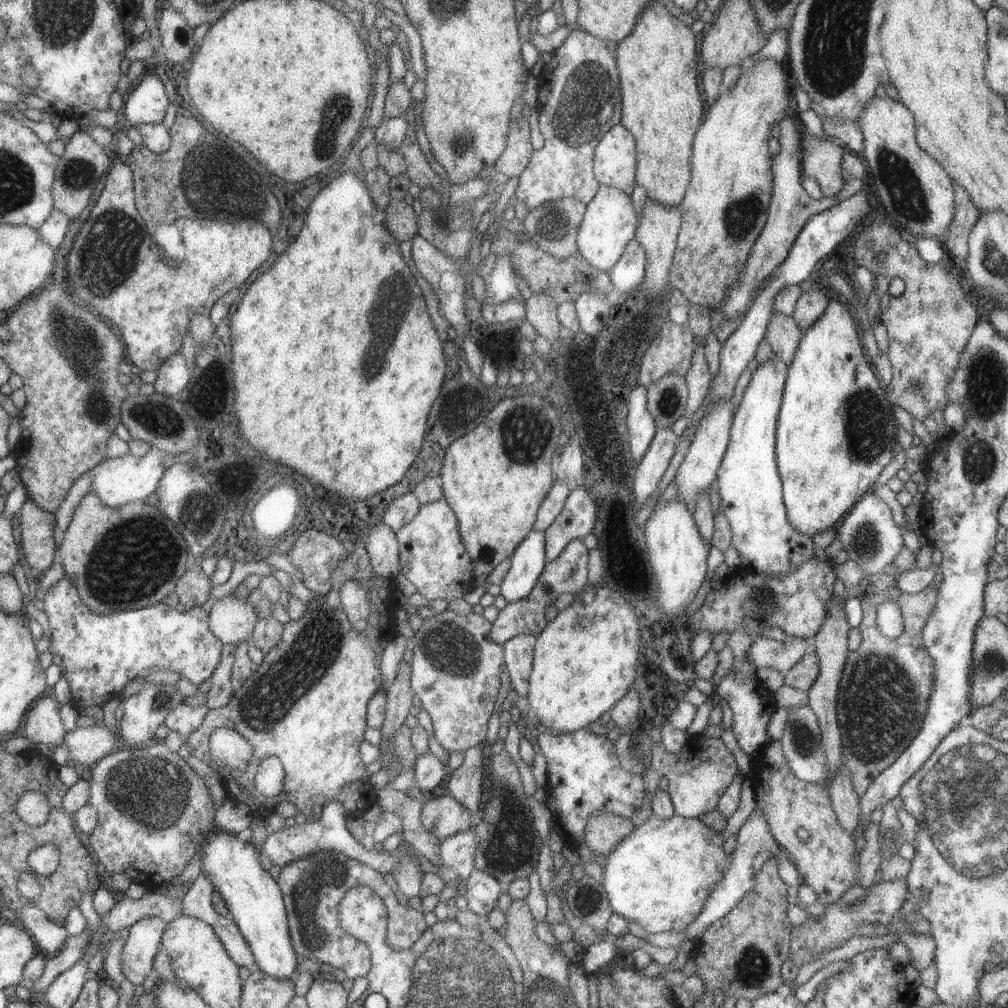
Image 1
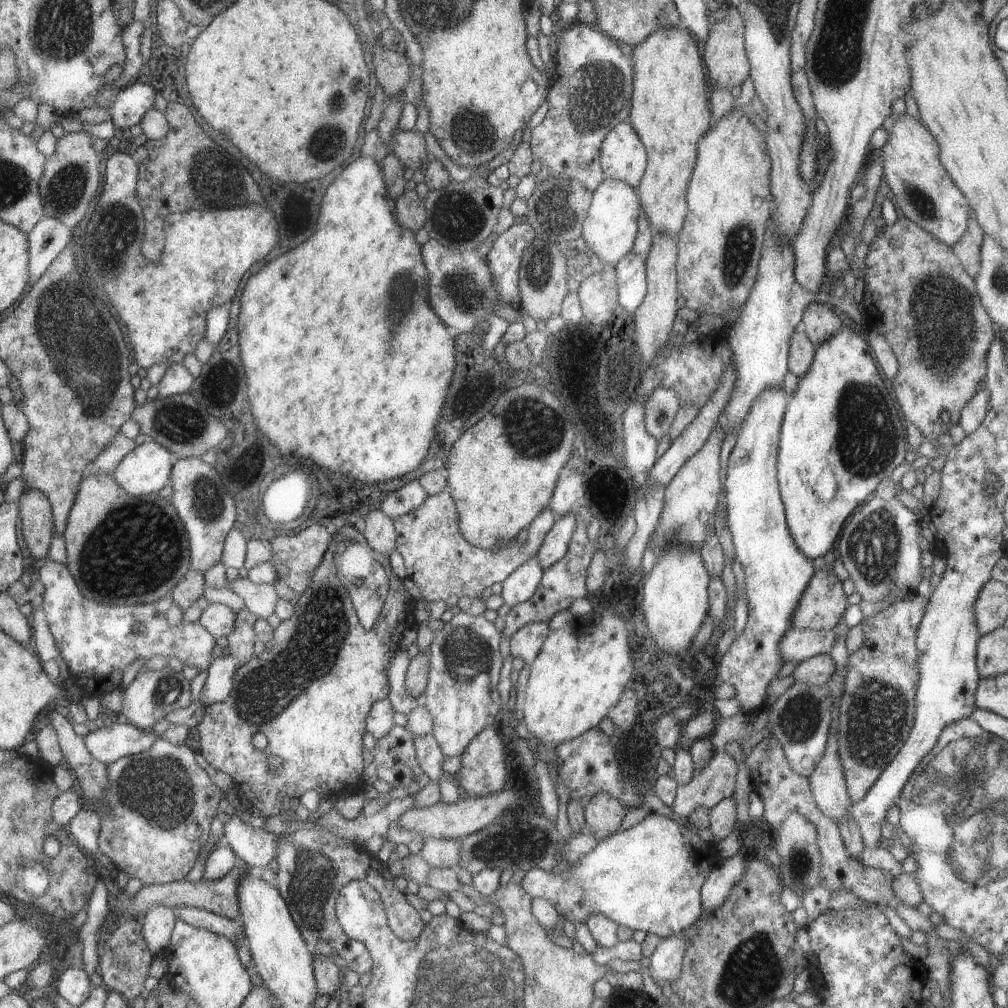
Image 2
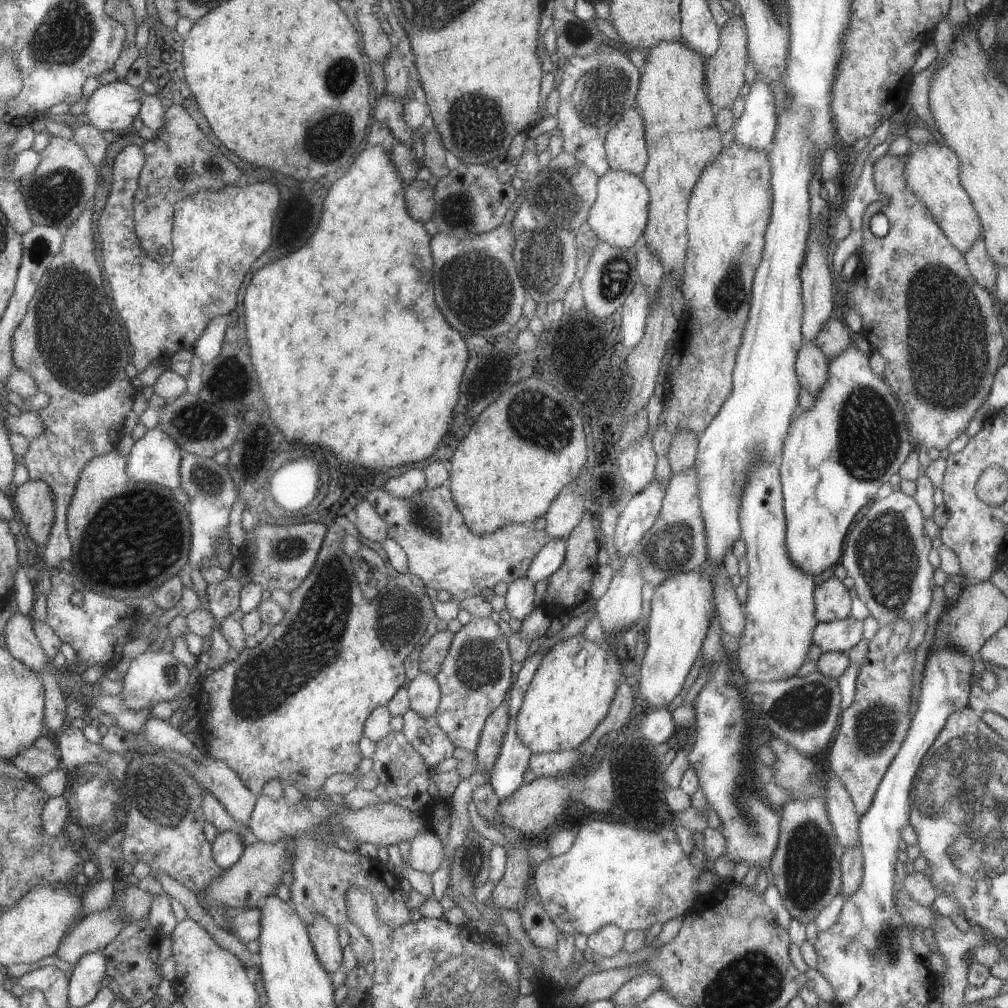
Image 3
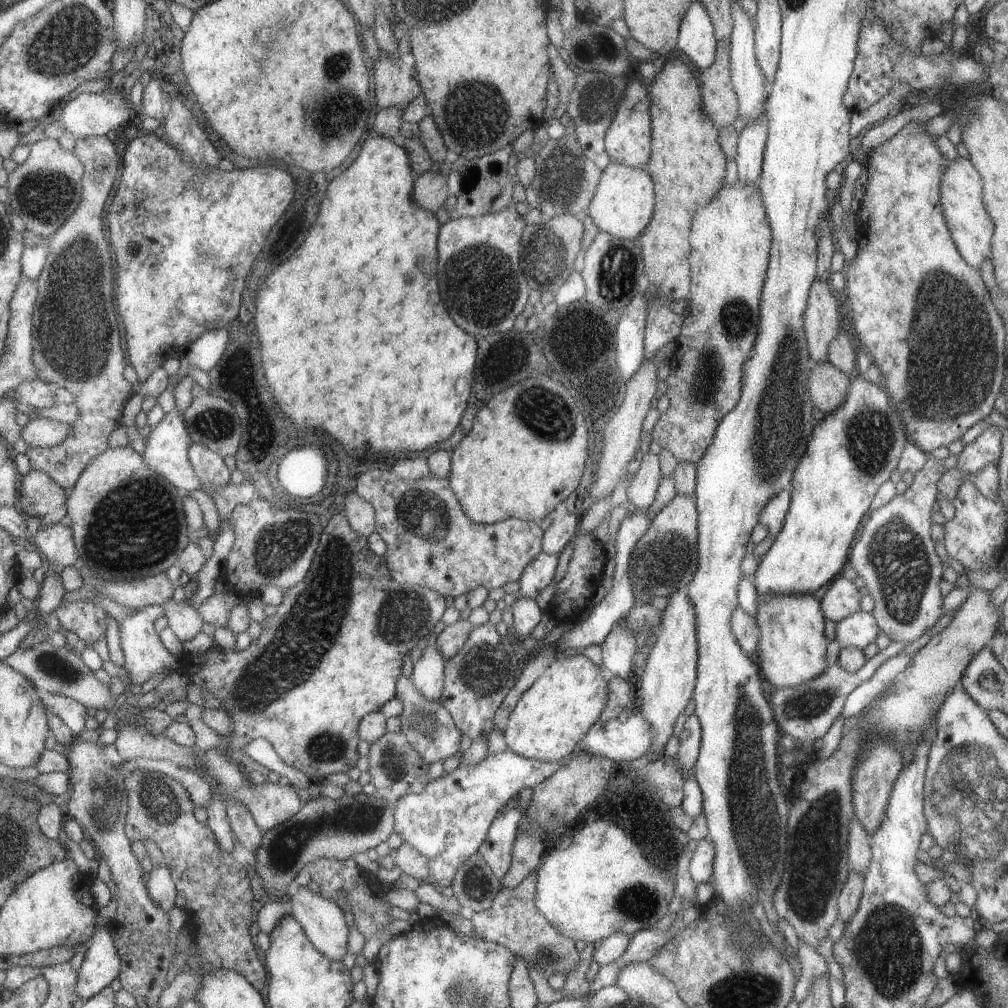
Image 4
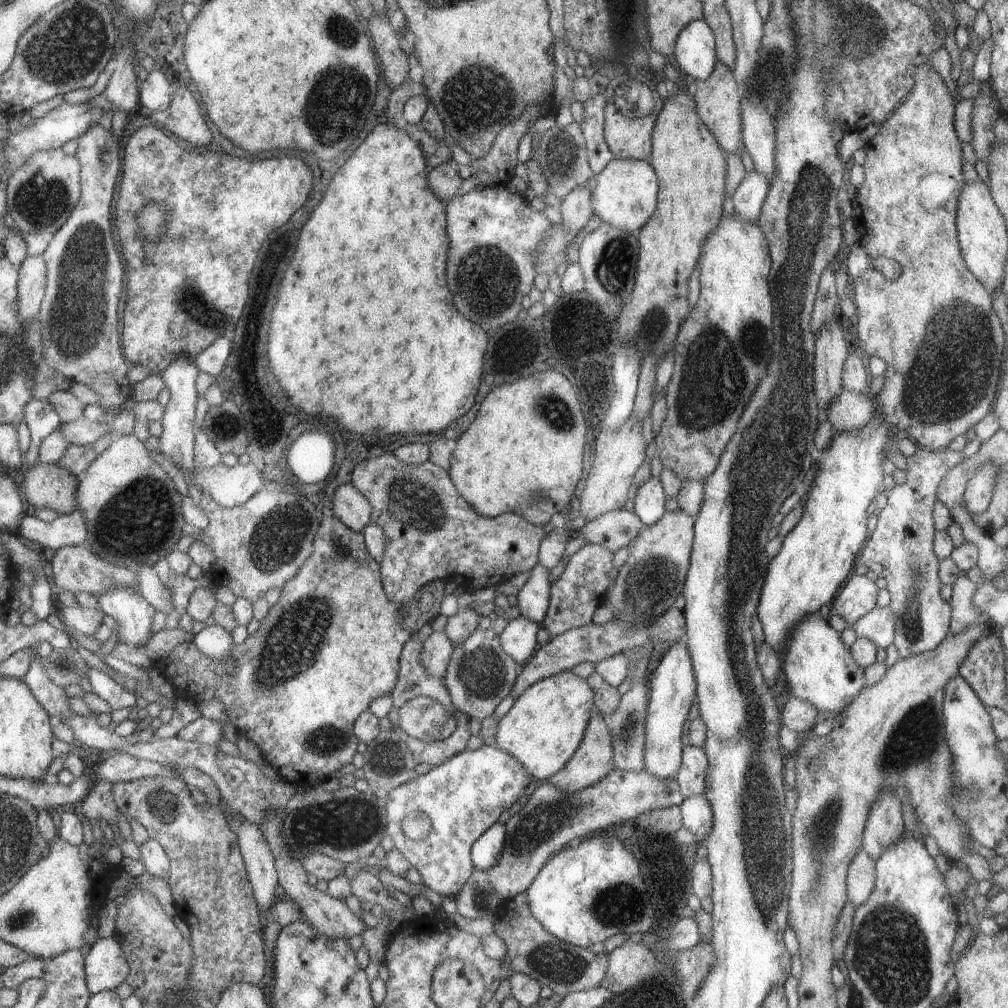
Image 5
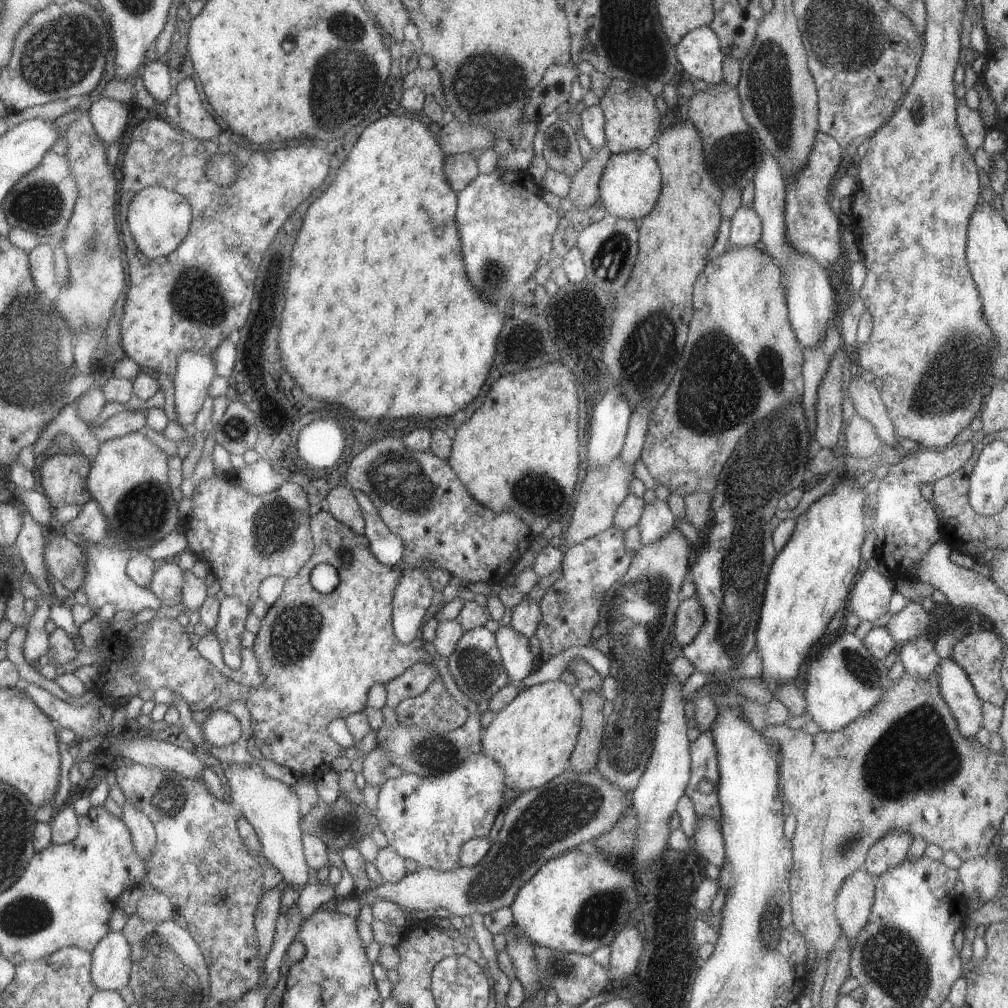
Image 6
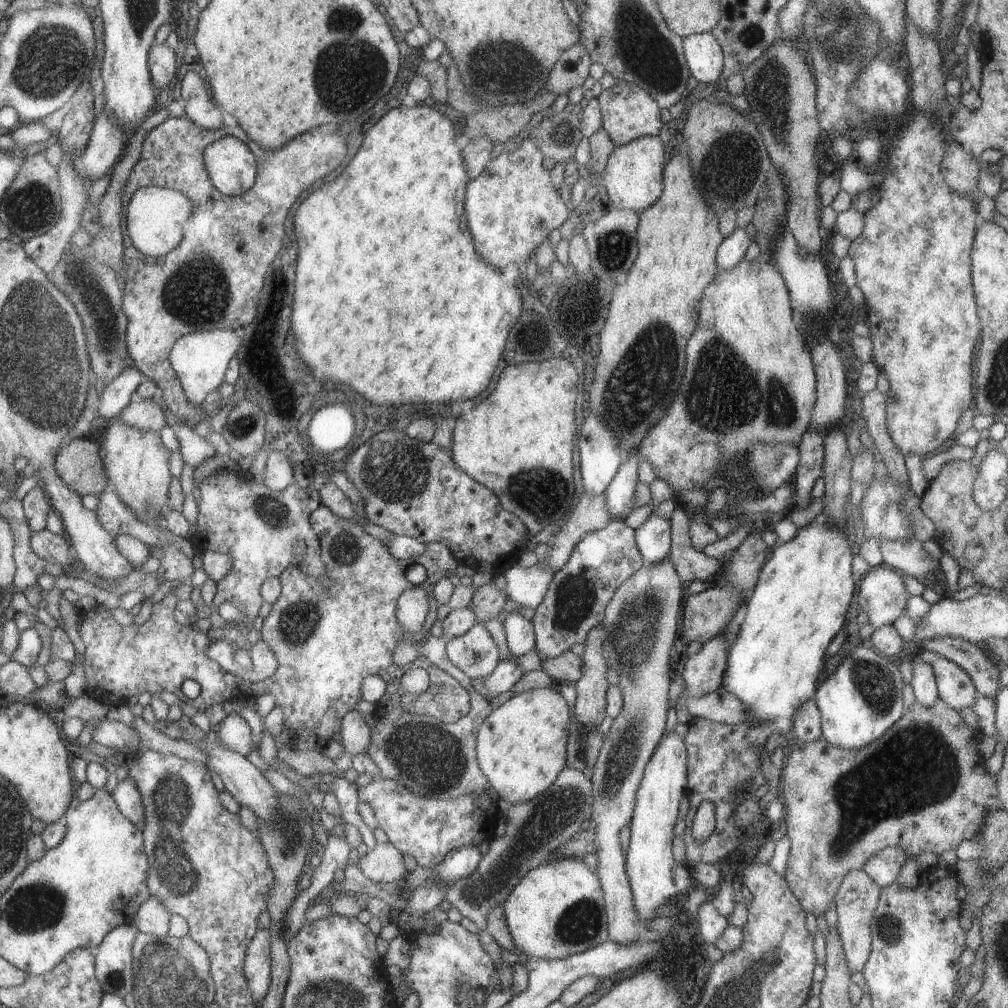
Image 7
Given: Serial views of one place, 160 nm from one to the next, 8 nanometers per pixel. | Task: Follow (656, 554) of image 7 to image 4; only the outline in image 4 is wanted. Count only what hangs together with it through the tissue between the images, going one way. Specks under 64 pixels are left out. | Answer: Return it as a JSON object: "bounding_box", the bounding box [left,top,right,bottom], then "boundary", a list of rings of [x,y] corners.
{"bounding_box":[625,451,661,509],"boundary":[[[649,451],[638,454],[639,468],[631,476],[625,486],[626,497],[637,509],[645,509],[650,506],[655,498],[655,490],[661,478],[658,456]]]}

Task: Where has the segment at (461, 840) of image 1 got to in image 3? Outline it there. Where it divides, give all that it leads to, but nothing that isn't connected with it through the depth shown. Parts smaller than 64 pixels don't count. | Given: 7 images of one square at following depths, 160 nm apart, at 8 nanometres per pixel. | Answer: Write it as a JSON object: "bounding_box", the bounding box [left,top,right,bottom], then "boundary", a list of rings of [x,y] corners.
{"bounding_box":[409,828,443,875],"boundary":[[[425,828],[410,840],[409,867],[431,875],[443,862],[441,841],[430,828]]]}

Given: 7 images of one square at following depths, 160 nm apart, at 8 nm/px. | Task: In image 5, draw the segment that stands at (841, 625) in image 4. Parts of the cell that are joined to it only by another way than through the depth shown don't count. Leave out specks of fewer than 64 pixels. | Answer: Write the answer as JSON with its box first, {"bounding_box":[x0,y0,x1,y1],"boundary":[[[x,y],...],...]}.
{"bounding_box":[847,607,894,648],"boundary":[[[873,607],[847,625],[856,637],[871,640],[879,648],[885,648],[894,639],[894,616],[888,608]]]}

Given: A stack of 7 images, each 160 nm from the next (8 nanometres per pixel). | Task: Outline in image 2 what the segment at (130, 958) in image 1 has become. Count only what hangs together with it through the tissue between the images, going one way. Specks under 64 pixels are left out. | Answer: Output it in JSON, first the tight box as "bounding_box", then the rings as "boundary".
{"bounding_box":[140,904,177,955],"boundary":[[[152,904],[141,918],[140,937],[143,938],[146,948],[153,955],[161,954],[167,948],[177,920],[169,907],[163,904]]]}

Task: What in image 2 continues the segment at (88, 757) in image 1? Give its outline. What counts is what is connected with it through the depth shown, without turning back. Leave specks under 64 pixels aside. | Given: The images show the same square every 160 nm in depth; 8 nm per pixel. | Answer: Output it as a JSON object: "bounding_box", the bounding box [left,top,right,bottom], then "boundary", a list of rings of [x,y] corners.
{"bounding_box":[82,720,159,764],"boundary":[[[114,720],[112,726],[90,729],[82,739],[95,760],[109,764],[118,758],[143,752],[159,736],[153,730],[142,731],[129,722]]]}

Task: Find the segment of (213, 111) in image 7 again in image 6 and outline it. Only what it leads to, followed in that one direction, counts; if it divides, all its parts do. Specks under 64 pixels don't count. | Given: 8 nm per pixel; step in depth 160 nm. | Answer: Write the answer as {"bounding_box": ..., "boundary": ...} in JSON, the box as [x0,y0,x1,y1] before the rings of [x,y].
{"bounding_box":[174,79,220,141],"boundary":[[[192,79],[181,80],[174,92],[178,96],[178,116],[174,122],[177,127],[199,140],[213,141],[220,133],[219,126],[203,108],[201,96],[195,90],[195,82]]]}

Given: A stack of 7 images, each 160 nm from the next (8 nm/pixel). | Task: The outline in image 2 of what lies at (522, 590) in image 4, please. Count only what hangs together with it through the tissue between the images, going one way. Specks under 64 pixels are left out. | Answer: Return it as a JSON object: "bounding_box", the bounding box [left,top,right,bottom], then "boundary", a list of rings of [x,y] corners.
{"bounding_box":[536,510,576,570],"boundary":[[[575,510],[563,513],[555,519],[551,528],[545,533],[536,555],[543,570],[557,562],[567,552],[571,535],[576,529]]]}

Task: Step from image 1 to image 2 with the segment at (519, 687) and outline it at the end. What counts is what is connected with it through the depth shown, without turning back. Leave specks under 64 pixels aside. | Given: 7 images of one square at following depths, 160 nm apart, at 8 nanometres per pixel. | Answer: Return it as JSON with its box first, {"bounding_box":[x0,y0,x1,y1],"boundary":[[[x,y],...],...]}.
{"bounding_box":[510,622,549,666],"boundary":[[[530,622],[510,636],[510,655],[521,658],[525,666],[530,666],[537,656],[549,629],[544,622]]]}

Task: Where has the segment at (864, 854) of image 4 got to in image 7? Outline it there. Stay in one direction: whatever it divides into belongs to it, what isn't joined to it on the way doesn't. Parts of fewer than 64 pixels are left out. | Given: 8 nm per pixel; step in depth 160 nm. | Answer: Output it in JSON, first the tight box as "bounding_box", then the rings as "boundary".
{"bounding_box":[834,870,880,972],"boundary":[[[850,870],[840,880],[834,896],[837,914],[836,931],[842,942],[842,949],[849,972],[860,971],[870,951],[870,920],[878,903],[880,888],[865,874],[863,870]]]}

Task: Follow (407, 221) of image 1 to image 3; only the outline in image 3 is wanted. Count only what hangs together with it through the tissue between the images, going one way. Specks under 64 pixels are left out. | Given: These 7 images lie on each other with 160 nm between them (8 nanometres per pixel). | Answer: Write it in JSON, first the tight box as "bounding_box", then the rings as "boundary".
{"bounding_box":[404,179,433,224],"boundary":[[[413,179],[404,186],[404,203],[409,216],[423,224],[432,215],[433,188],[426,182]]]}

